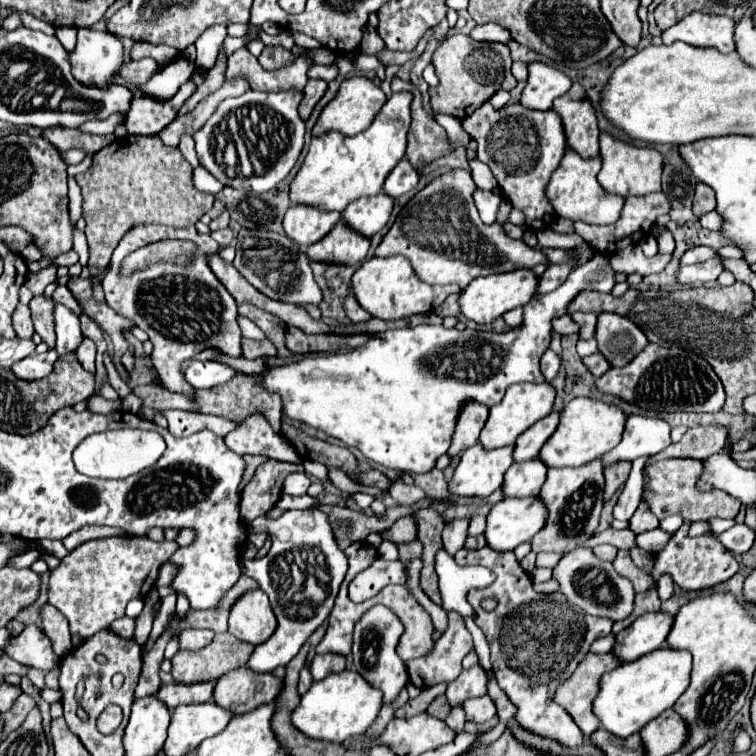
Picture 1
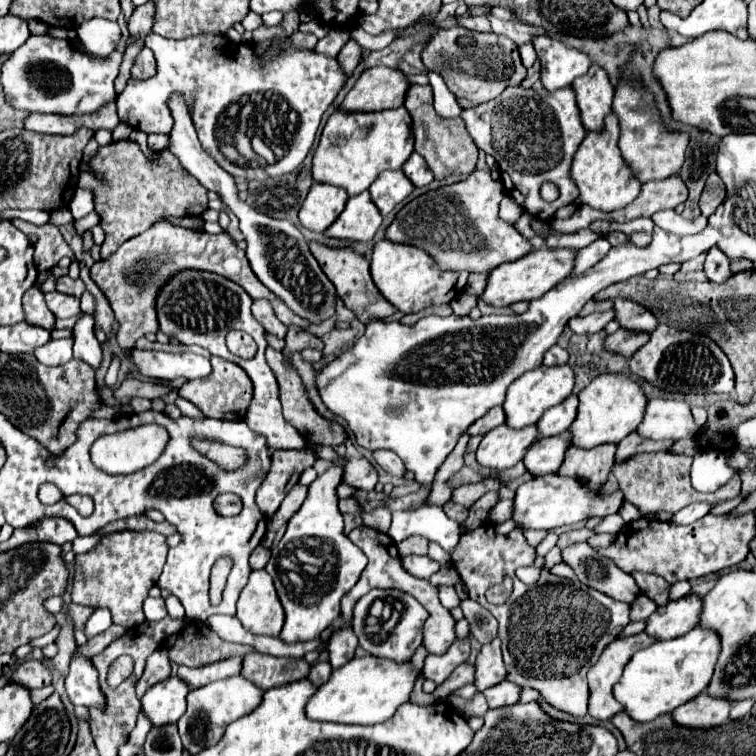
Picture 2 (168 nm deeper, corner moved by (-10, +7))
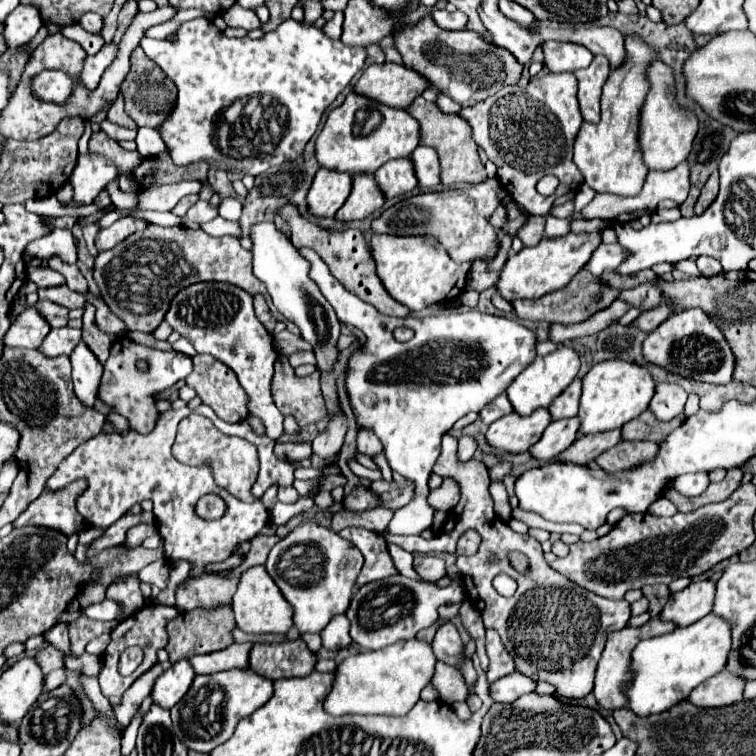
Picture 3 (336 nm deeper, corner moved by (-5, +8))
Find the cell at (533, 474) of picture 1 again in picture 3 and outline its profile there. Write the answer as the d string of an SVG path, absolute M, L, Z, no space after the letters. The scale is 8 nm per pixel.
M577 417L551 421L549 427L545 429L545 433L541 435L541 439L529 449L529 453L535 459L549 461L549 459L557 457L559 453L563 453L577 439L577 433L579 433L579 419Z

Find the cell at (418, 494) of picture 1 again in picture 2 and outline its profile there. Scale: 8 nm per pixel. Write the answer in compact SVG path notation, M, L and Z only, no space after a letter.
M376 450L376 452L374 452L374 458L376 458L376 462L378 462L386 472L390 472L390 474L396 476L396 478L404 478L406 468L402 466L402 460L400 460L394 452L390 452L390 450Z

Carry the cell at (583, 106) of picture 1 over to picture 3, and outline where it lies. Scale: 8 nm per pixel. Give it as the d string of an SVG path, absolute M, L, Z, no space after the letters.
M597 55L589 67L575 71L577 81L579 81L581 115L589 123L597 123L597 119L599 119L601 87L607 81L609 73L611 73L611 69L609 69L609 61L605 59L605 55Z

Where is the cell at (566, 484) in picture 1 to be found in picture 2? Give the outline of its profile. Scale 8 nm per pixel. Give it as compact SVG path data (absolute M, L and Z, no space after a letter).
M602 444L600 448L592 450L570 446L566 450L566 458L558 474L580 480L592 492L602 492L604 482L608 480L608 474L612 472L614 466L614 454L616 454L614 444Z

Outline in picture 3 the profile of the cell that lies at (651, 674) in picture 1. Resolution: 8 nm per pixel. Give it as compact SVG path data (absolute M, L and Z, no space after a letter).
M705 615L693 625L677 627L675 631L641 641L631 657L633 683L627 691L629 709L637 715L653 715L685 701L689 693L709 677L725 669L725 659L731 647L731 627L719 615Z

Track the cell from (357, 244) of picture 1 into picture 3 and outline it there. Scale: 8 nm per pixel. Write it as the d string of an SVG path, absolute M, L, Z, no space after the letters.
M353 175L353 189L347 197L345 205L337 211L339 221L355 221L371 215L385 203L385 195L381 195L377 181L373 175Z

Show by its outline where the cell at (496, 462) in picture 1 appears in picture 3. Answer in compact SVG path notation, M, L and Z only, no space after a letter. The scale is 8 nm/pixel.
M549 409L533 411L533 415L517 415L515 411L503 415L487 429L487 441L501 453L523 453L533 447L547 425L551 423Z

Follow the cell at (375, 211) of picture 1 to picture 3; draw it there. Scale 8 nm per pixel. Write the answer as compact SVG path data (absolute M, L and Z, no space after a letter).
M409 157L405 159L391 159L381 169L377 169L375 179L385 193L387 199L399 197L403 193L409 193L417 187L417 177L413 171L413 161Z

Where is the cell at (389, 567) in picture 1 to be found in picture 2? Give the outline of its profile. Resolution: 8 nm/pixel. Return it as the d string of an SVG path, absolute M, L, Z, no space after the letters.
M406 556L406 558L402 558L402 566L412 576L426 578L426 580L438 570L438 564L434 560L430 560L428 556Z

